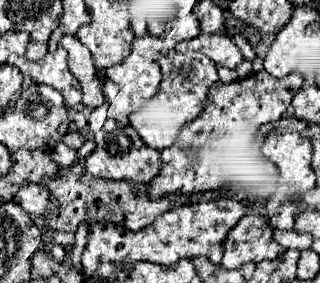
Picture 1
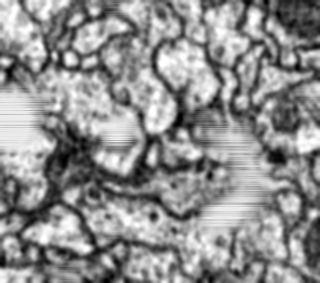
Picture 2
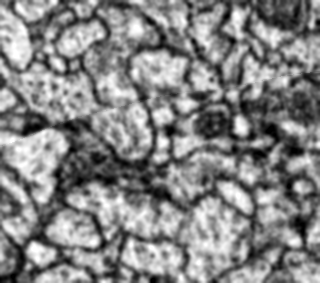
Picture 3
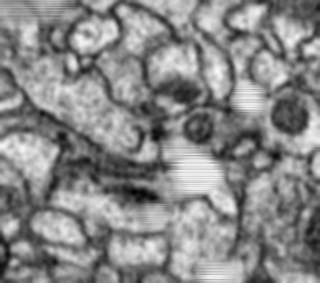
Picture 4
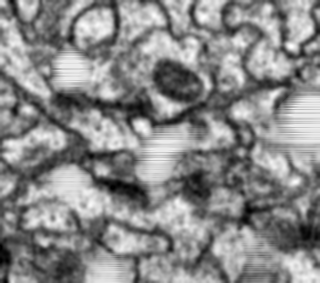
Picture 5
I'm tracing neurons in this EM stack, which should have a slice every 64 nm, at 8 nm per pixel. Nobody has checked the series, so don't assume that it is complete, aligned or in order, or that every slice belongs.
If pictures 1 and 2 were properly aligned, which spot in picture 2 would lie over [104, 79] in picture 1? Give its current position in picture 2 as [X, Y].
[227, 88]

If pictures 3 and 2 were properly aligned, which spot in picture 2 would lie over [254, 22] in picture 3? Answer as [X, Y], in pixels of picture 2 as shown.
[272, 23]

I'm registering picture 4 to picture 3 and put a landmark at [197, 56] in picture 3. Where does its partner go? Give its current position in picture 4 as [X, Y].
[208, 50]

